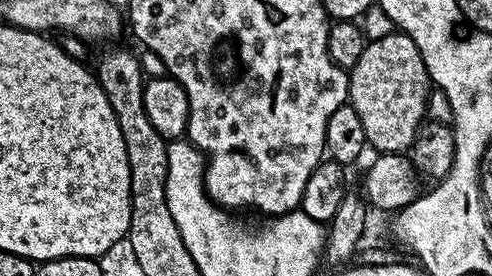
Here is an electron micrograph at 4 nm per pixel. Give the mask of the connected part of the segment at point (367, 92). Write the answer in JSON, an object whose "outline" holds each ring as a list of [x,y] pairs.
{"outline":[[[401,33],[371,38],[360,61],[349,68],[348,106],[360,113],[364,137],[375,152],[405,152],[414,146],[426,115],[426,94],[432,91],[430,75],[416,49],[416,41]]]}

